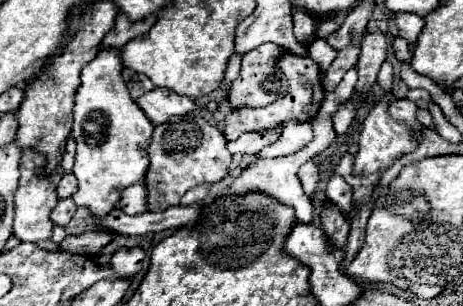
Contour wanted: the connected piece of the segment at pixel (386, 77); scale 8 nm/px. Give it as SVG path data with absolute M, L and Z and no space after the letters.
M385 61L380 68L380 71L377 77L377 82L381 86L381 88L386 92L390 92L392 90L393 68L390 65L390 63L388 63L387 61Z

